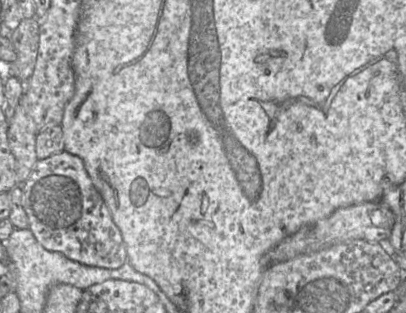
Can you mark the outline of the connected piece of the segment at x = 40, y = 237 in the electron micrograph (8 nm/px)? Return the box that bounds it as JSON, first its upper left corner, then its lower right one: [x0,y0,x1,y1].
[20,151,127,269]

